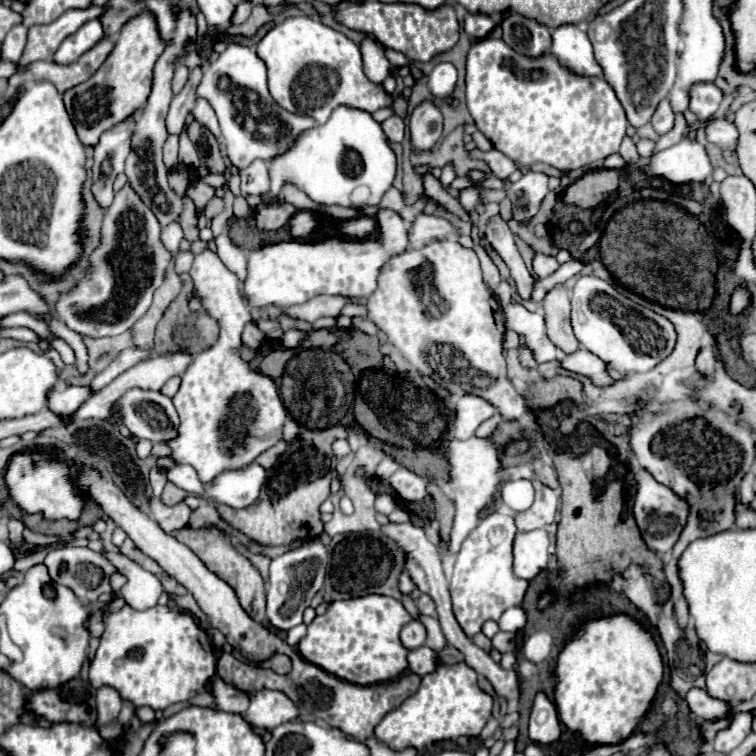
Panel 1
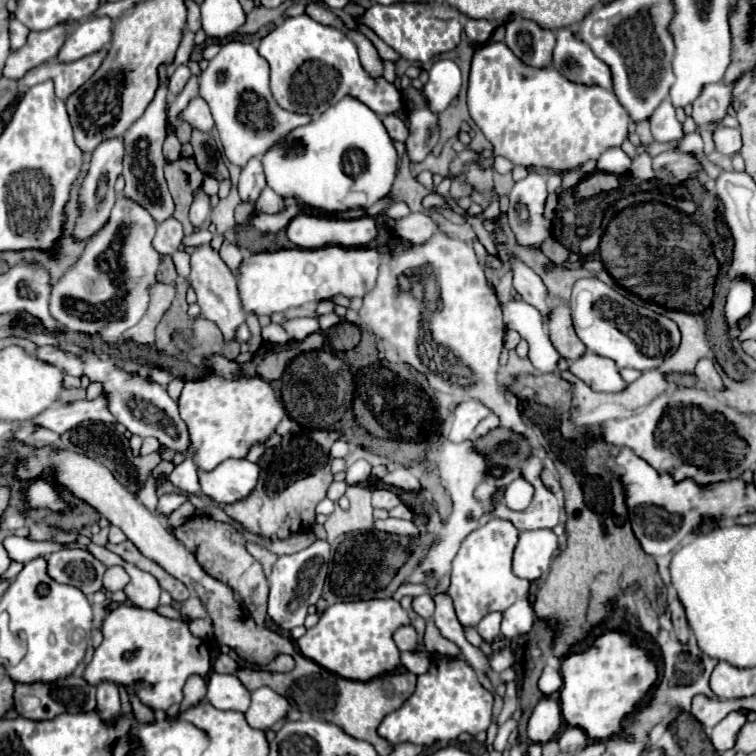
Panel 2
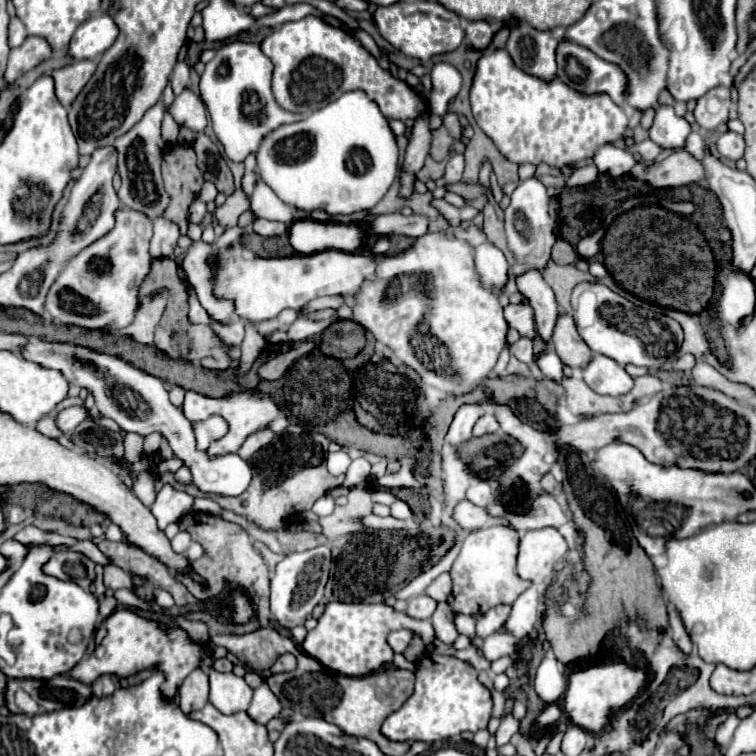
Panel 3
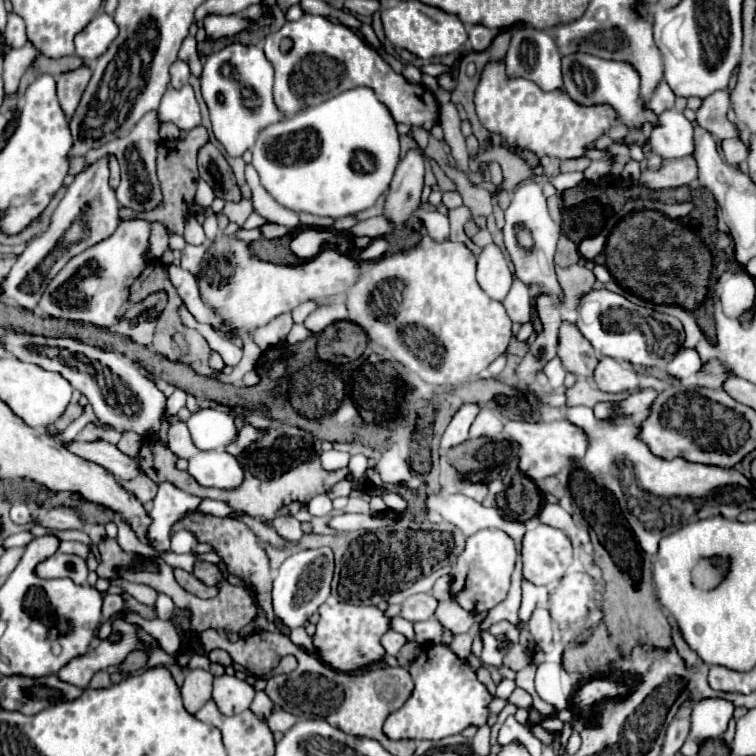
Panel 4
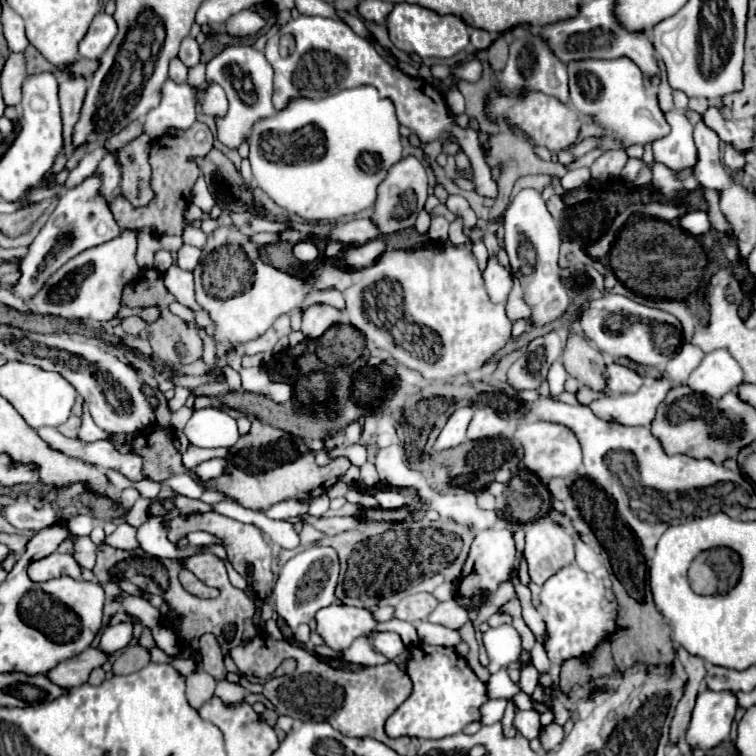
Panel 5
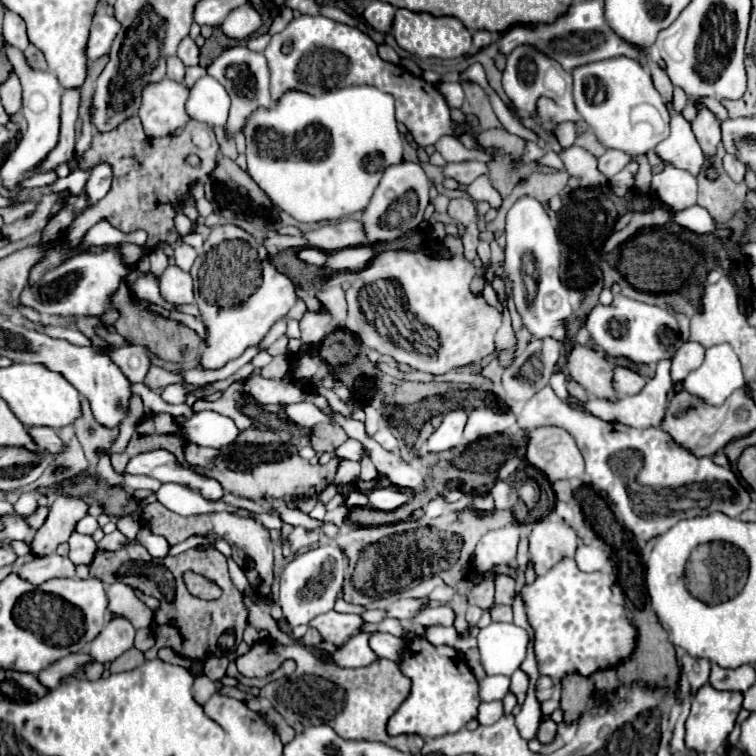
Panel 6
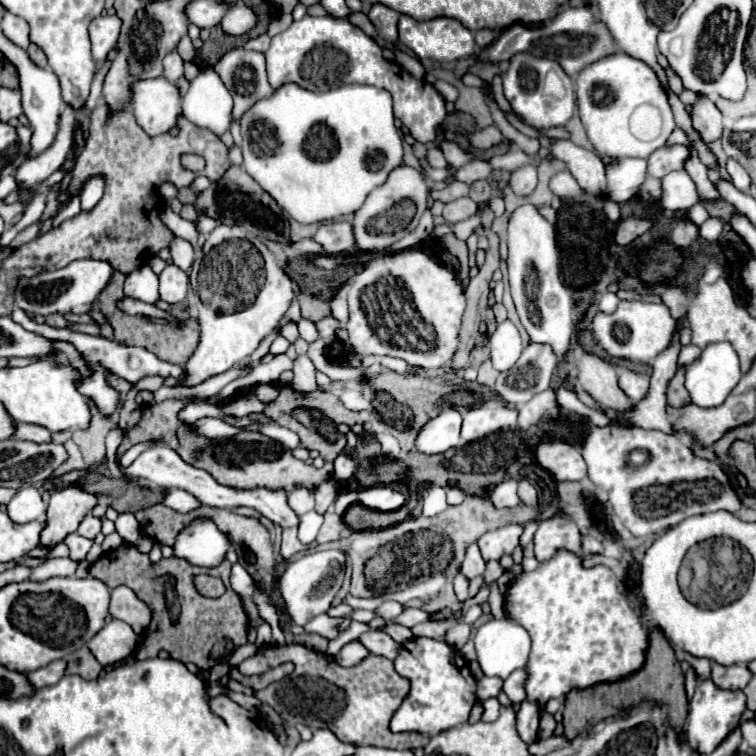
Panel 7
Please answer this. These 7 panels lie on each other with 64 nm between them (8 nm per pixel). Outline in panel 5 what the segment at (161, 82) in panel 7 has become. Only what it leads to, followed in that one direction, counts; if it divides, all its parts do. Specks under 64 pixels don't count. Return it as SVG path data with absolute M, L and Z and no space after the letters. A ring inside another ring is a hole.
M166 80L162 86L162 98L156 108L144 116L144 130L154 140L168 130L188 130L196 122L194 90L188 84L176 84Z

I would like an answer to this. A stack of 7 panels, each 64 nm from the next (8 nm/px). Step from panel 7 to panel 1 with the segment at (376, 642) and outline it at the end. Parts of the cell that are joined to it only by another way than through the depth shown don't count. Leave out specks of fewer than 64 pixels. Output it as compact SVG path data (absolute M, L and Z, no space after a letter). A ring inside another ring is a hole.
M408 622L402 628L402 632L400 632L400 642L408 650L424 646L424 642L426 642L426 628L422 626L422 622Z

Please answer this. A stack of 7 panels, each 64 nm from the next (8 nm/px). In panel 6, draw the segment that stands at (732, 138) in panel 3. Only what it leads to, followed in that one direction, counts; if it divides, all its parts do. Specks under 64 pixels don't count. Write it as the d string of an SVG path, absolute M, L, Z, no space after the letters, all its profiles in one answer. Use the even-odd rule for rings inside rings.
M726 154L726 156L724 156L724 170L728 172L728 176L730 176L736 184L744 182L746 166L744 166L740 160L736 160L736 156L732 156L732 154Z

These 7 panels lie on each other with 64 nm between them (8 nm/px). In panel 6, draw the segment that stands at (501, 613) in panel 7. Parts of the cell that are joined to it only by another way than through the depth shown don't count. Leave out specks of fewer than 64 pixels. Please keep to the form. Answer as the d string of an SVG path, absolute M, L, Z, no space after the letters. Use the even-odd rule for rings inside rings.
M492 606L490 614L494 622L512 622L512 606Z

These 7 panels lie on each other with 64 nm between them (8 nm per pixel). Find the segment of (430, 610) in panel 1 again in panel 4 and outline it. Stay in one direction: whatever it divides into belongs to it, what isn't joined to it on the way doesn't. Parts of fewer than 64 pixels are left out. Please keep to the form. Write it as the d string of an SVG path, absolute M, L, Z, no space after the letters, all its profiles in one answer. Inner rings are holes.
M414 594L404 600L400 616L410 622L428 620L434 616L434 610L438 606L438 600L432 594Z

